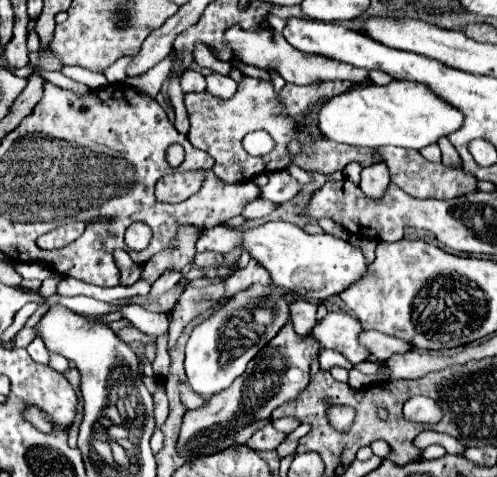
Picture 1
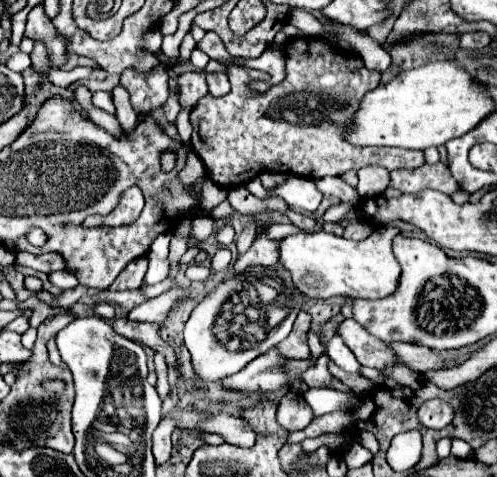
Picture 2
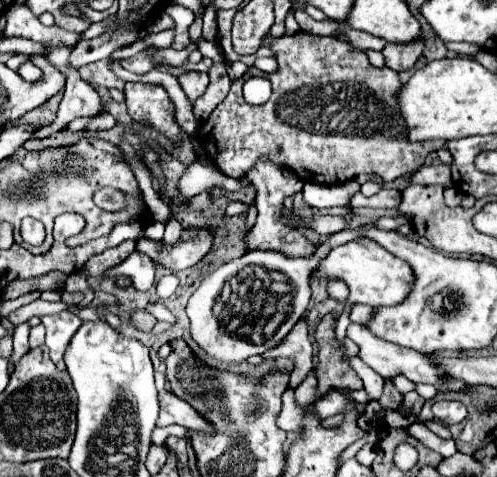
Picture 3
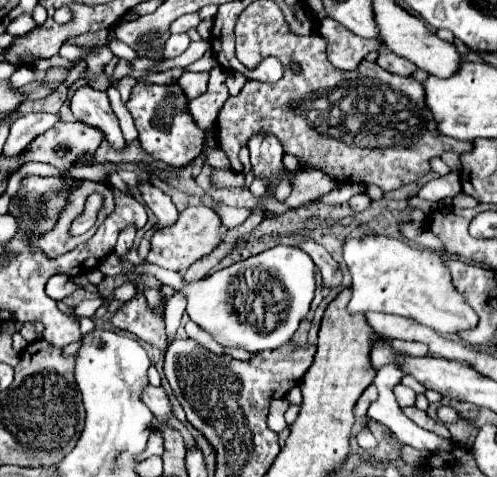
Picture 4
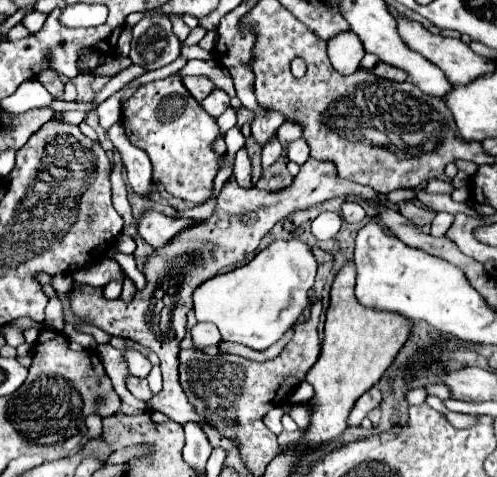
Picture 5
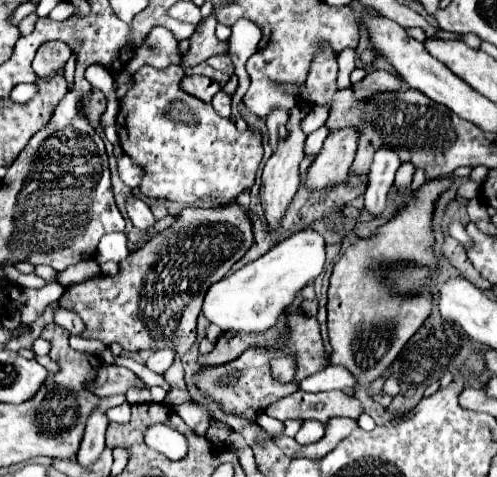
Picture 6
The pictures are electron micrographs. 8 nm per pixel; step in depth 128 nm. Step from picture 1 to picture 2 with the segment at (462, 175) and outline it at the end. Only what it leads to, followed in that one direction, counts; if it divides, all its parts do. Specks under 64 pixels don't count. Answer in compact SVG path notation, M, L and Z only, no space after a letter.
M444 162L424 164L414 170L394 170L390 186L400 192L420 192L426 188L434 188L444 194L452 194L460 190L460 186L456 184L456 180L452 180L452 174L448 172L448 166Z

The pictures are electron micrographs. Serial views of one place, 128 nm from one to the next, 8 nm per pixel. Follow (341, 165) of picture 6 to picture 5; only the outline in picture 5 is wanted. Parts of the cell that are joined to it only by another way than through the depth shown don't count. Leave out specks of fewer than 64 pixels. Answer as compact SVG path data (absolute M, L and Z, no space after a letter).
M308 158L306 164L302 164L298 176L294 178L292 186L284 188L284 192L260 192L256 188L250 188L250 190L242 190L234 176L228 178L228 182L224 184L220 196L216 198L216 210L210 218L206 220L200 220L196 222L194 226L182 230L180 234L176 234L168 244L164 244L162 248L154 250L152 254L148 254L144 258L144 276L146 276L146 286L142 290L138 290L130 302L124 302L124 300L106 300L104 294L102 294L102 288L92 288L92 286L82 286L82 288L74 288L70 292L70 310L74 312L74 316L78 316L80 320L84 320L86 324L92 324L112 336L120 336L120 338L128 338L132 342L138 342L142 346L148 346L150 350L154 350L160 358L160 368L162 368L162 376L164 376L164 388L160 394L152 396L150 402L146 402L150 406L150 410L158 410L166 416L170 416L172 420L176 420L178 424L184 424L188 420L196 420L200 424L208 424L206 418L198 416L194 406L188 402L188 398L184 396L184 390L180 386L180 378L178 378L178 352L180 352L180 342L184 340L184 336L188 334L188 328L186 328L186 316L188 312L192 310L192 294L194 290L206 282L208 278L214 278L222 268L226 266L232 266L232 264L238 264L246 258L246 254L254 252L260 244L260 240L264 238L264 234L282 218L290 216L292 212L296 210L302 210L302 208L310 208L314 204L320 204L320 202L326 202L330 198L336 198L336 196L352 196L352 198L364 198L370 202L370 206L376 208L376 212L380 216L384 216L386 208L380 208L376 206L374 198L376 198L376 192L368 186L360 186L356 182L348 182L344 178L338 176L336 172L336 166L332 160L316 160L316 158Z

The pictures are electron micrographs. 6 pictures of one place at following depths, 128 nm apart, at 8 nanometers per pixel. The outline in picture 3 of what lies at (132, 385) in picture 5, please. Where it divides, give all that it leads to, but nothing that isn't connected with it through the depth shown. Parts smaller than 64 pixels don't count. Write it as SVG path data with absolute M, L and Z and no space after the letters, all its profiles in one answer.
M160 390L158 400L160 400L160 416L158 416L160 428L170 426L170 424L180 424L190 430L206 430L206 432L208 428L212 428L194 408L190 408L190 404L186 404L172 392Z

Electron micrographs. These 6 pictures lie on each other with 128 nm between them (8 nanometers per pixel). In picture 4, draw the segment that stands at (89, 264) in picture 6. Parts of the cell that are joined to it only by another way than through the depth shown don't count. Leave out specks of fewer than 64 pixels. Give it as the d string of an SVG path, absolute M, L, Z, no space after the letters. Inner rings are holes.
M274 246L262 254L250 256L248 260L236 262L224 270L214 272L208 278L196 282L184 282L178 272L163 269L154 264L134 266L118 254L108 254L96 266L104 276L120 274L148 274L161 284L181 290L188 300L188 316L192 322L202 326L214 336L220 346L238 346L248 352L262 352L278 348L298 330L300 320L308 314L314 298L314 262L296 246ZM180 280L180 284L178 284ZM270 280L270 282L268 282Z

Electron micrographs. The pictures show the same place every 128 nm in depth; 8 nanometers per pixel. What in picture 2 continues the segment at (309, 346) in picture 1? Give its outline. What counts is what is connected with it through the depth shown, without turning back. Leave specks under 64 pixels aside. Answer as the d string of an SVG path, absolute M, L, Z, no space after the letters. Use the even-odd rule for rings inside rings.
M276 348L272 352L266 352L264 356L258 356L248 366L244 366L240 372L228 376L224 380L224 386L240 392L274 392L280 390L286 382L286 372L282 370L282 364L288 362L278 354ZM306 370L304 382L312 388L330 388L330 390L340 390L340 392L350 392L350 388L344 386L340 380L328 378L328 370Z

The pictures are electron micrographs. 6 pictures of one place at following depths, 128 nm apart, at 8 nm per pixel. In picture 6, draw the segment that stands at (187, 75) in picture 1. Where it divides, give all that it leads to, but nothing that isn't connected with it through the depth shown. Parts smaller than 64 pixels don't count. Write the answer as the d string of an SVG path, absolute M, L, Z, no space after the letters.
M184 76L180 82L180 88L184 92L200 98L202 102L210 102L212 96L222 90L222 86L216 80L206 78L206 76Z

